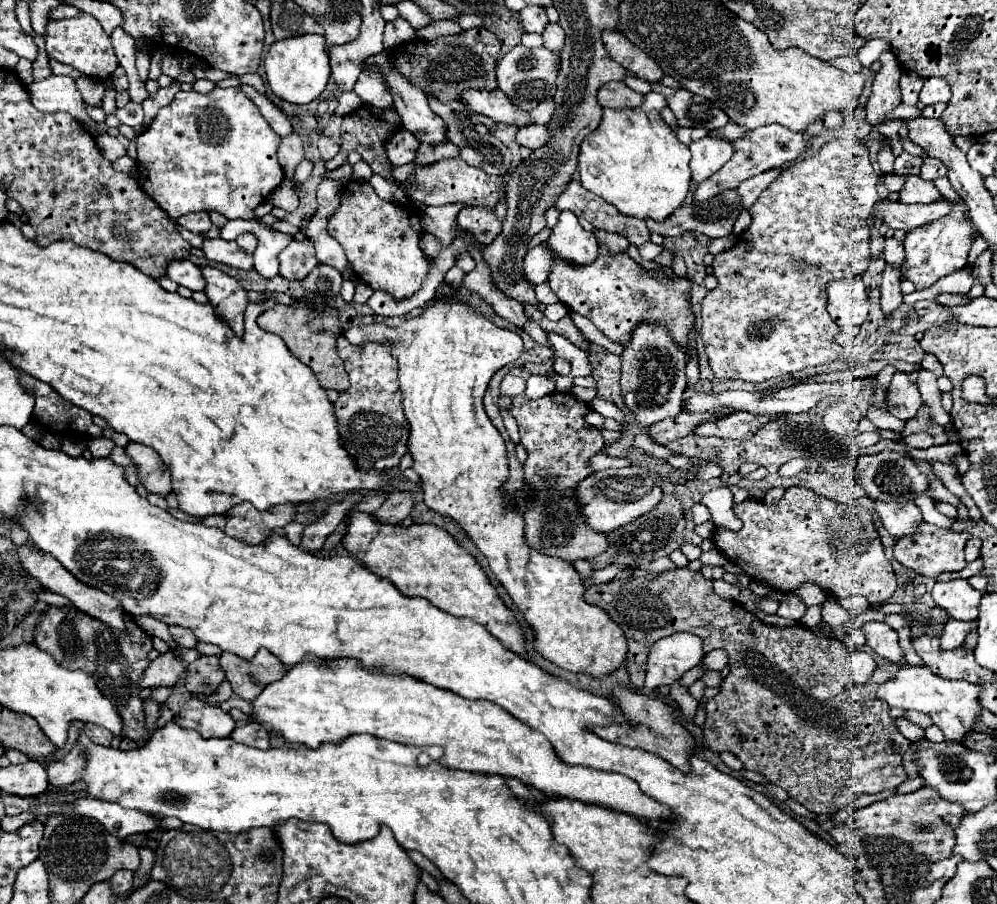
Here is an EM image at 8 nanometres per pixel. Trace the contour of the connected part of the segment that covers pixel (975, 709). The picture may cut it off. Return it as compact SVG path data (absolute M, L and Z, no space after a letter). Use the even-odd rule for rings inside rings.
M901 660L899 670L883 684L879 684L877 688L877 698L885 700L889 704L889 708L903 708L903 710L917 710L927 714L935 726L939 726L945 734L947 742L961 742L961 738L971 732L973 722L977 720L977 714L981 710L977 696L981 692L979 686L965 682L965 680L945 680L939 678L935 674L931 674L931 670L927 670L927 666L913 666L905 660Z

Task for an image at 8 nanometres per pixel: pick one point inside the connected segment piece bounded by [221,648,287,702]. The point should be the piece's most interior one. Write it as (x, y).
(247, 677)

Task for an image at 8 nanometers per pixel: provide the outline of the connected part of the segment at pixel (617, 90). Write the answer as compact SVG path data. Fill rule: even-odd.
M607 82L599 88L597 102L603 108L623 108L623 106L639 106L643 102L643 94L633 92L625 82Z

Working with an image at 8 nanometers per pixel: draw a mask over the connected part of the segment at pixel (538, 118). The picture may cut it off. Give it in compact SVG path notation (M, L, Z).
M543 102L543 106L537 106L537 108L529 110L529 118L531 118L533 124L535 122L537 124L547 124L551 114L553 114L553 102Z

